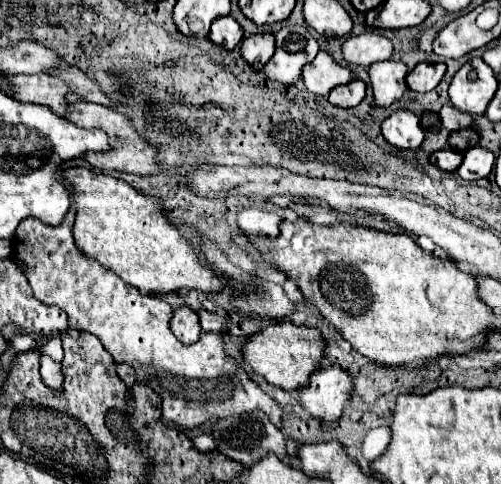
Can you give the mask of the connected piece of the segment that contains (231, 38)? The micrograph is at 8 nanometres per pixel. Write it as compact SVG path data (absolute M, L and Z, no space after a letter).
M231 16L213 22L209 32L209 40L217 46L223 46L225 50L233 50L241 42L241 38L243 38L243 30Z

